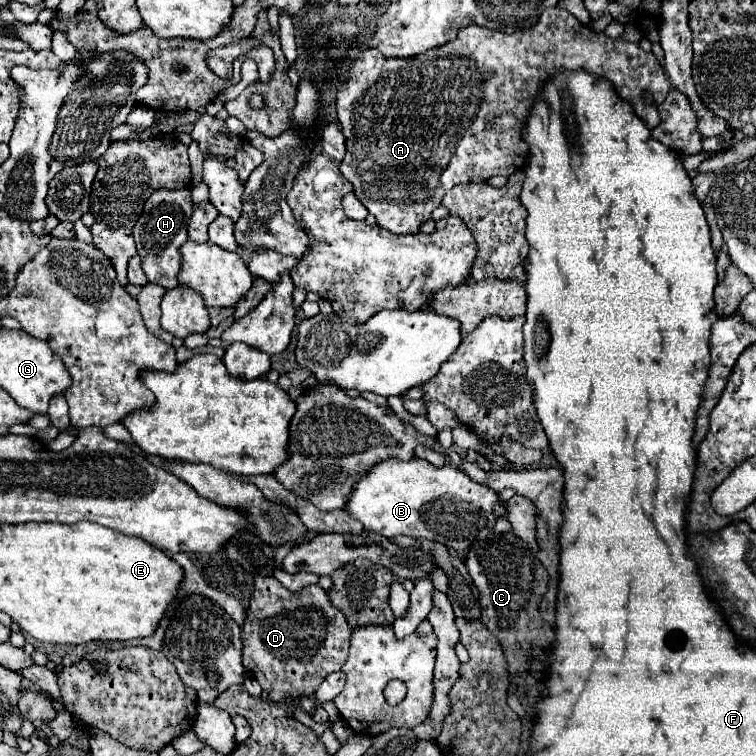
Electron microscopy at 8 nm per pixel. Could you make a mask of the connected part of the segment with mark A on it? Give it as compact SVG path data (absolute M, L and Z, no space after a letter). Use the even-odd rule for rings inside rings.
M553 8L553 16L563 16L563 24L559 24L561 20L559 18L547 18L547 14L533 26L533 28L523 28L523 30L517 30L512 34L507 34L502 31L489 30L489 28L481 28L481 26L467 26L467 28L461 28L459 30L459 36L447 44L443 44L441 48L433 48L433 50L427 50L423 54L417 54L417 56L409 56L409 58L387 58L383 56L381 52L377 52L377 48L369 48L365 52L359 54L359 58L349 66L345 78L343 78L343 84L341 88L337 90L337 118L341 122L341 128L343 128L343 134L347 138L347 154L343 158L343 162L339 164L339 170L341 174L345 176L347 182L353 184L353 192L355 196L359 198L359 202L369 210L369 214L375 216L377 224L383 226L385 230L393 232L393 234L417 234L419 232L419 226L429 220L433 208L437 208L441 204L441 198L445 196L447 190L451 190L453 186L457 184L467 184L471 178L491 178L491 176L511 176L513 172L521 170L525 166L525 160L527 160L527 144L521 140L521 128L523 128L523 122L525 122L525 116L529 114L529 108L533 104L533 98L541 94L541 86L549 80L549 74L567 68L567 70L589 70L601 78L607 78L613 82L613 86L621 86L619 92L621 92L621 98L623 100L629 100L637 112L639 118L645 120L645 124L649 128L655 128L661 118L659 118L659 110L657 110L657 104L661 104L669 92L669 80L665 76L665 70L661 68L661 64L657 62L657 58L653 56L653 52L645 52L639 44L633 44L633 42L627 42L623 38L609 38L605 36L603 32L597 32L589 26L583 26L571 12L563 10L563 8ZM463 80L467 80L467 144L469 146L463 146ZM643 92L651 92L653 96L653 104L647 104L643 100Z

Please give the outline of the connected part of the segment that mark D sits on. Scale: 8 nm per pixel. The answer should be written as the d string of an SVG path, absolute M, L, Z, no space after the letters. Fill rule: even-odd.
M255 578L255 592L243 626L243 664L247 672L261 684L269 700L279 702L287 696L313 696L319 684L325 680L325 676L341 670L341 666L345 664L349 654L349 638L351 626L345 614L339 608L333 608L329 594L321 586L313 584L303 588L301 592L289 592L275 578Z

